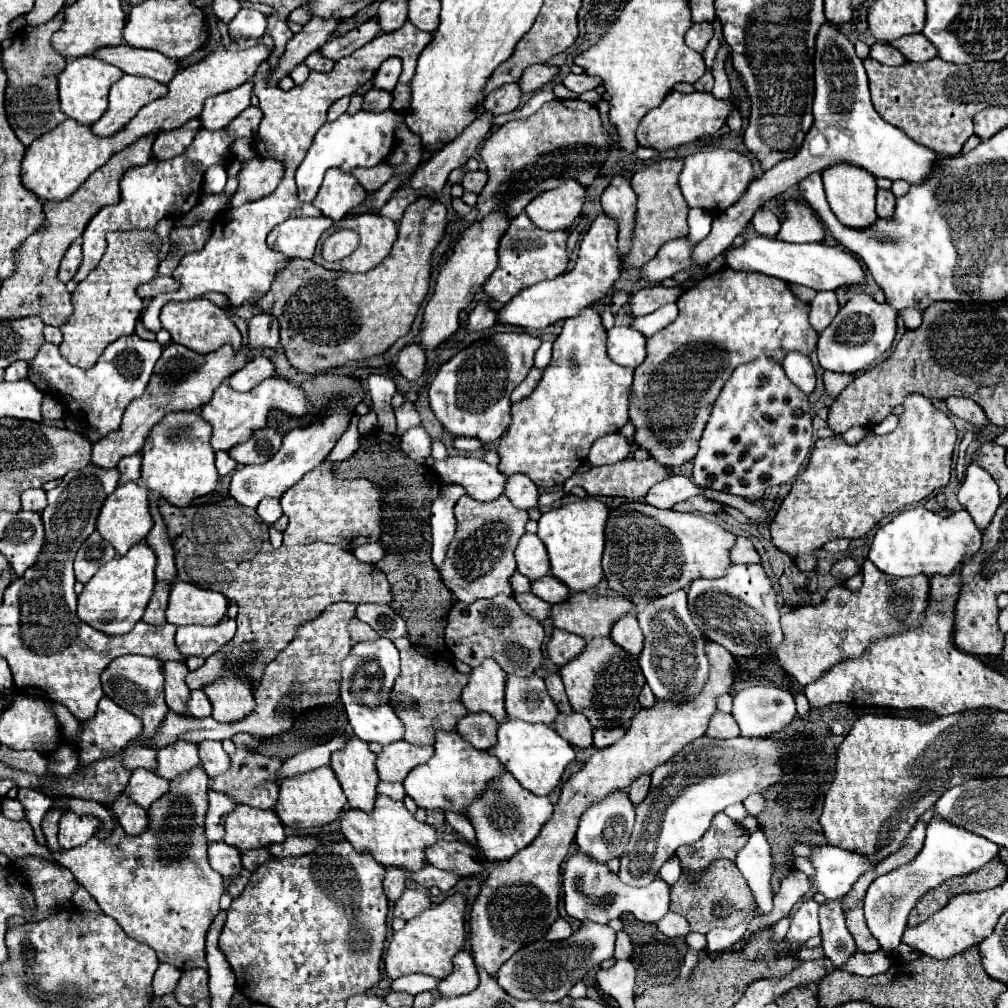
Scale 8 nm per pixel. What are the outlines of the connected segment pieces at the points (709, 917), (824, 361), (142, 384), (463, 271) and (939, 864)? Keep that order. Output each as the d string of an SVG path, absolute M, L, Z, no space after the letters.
M720 859L720 863L714 863L714 867L710 867L710 871L706 871L702 879L692 881L692 879L686 879L686 875L682 875L678 883L672 885L670 911L684 915L692 931L706 935L710 929L716 929L716 927L730 929L740 925L748 915L750 903L752 903L752 891L746 879L742 877L742 873L738 871L738 867L730 861Z
M854 295L834 317L834 321L820 333L818 361L822 369L840 373L860 373L870 367L886 349L890 349L896 335L896 311L888 303L878 303L870 295Z
M130 335L110 343L100 355L98 363L88 371L66 363L58 347L52 343L44 343L30 365L50 383L48 393L68 407L70 417L84 421L88 427L100 431L102 435L108 435L110 431L116 431L120 427L128 403L144 393L160 355L162 345L158 341L144 341L138 335Z
M494 211L494 213L486 215L482 221L472 223L464 231L460 241L454 245L454 253L450 255L446 265L440 269L440 275L436 279L434 295L428 301L426 311L424 311L424 321L422 321L422 331L420 331L420 337L422 337L420 345L426 351L438 347L444 339L448 339L450 335L456 333L456 329L460 325L460 311L464 311L466 305L470 301L474 301L476 293L482 289L486 279L498 267L498 243L502 239L504 231L510 225L510 219L512 217L506 215L504 211Z
M932 819L926 827L926 841L922 851L916 855L914 861L892 869L890 873L876 877L876 881L868 887L864 897L864 917L868 923L870 933L878 939L884 951L894 951L900 945L902 933L906 929L906 921L914 905L920 897L924 897L934 887L942 885L952 877L962 877L982 869L998 855L998 845L982 839L962 827L954 827L944 823L944 819Z

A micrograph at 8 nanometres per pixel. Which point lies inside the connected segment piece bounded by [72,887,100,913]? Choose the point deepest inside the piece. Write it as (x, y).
(83, 899)

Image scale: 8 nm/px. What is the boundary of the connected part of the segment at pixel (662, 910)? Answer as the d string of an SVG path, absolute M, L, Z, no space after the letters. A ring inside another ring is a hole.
M580 851L574 853L562 873L562 889L564 889L564 907L572 919L578 921L594 921L594 923L608 923L610 919L620 917L622 913L632 913L636 919L644 923L656 923L660 917L668 913L668 889L670 885L662 879L654 879L646 887L626 887L618 875L610 873L606 865L594 863L586 859Z

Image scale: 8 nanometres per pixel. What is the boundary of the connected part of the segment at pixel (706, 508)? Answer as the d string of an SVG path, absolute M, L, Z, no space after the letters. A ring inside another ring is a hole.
M696 495L696 497L690 497L688 501L682 501L678 503L678 507L674 507L676 511L682 511L682 513L710 513L710 515L716 515L716 513L722 513L724 511L724 505L718 503L718 501L712 501L712 499L706 499L704 495Z

